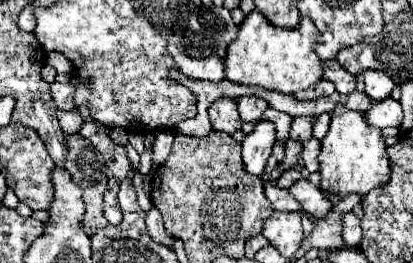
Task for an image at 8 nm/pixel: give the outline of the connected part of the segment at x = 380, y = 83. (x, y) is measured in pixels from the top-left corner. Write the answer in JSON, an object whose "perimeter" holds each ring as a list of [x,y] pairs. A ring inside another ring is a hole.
{"perimeter":[[[365,70],[363,72],[365,78],[365,92],[371,100],[385,100],[389,98],[391,90],[395,88],[395,82],[391,80],[391,76],[387,76],[385,72],[377,72],[377,70]]]}

